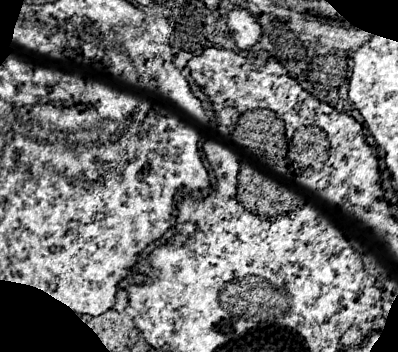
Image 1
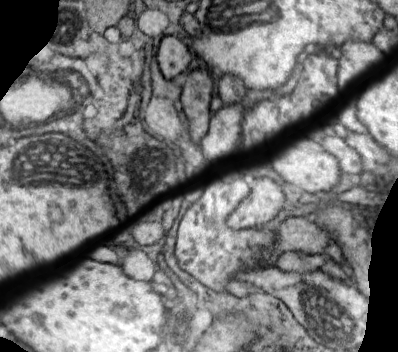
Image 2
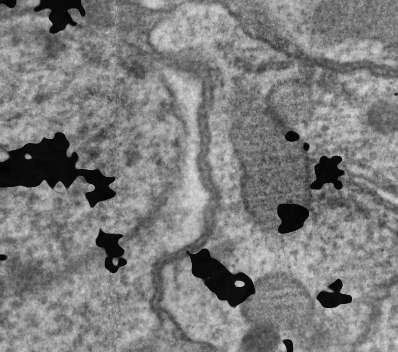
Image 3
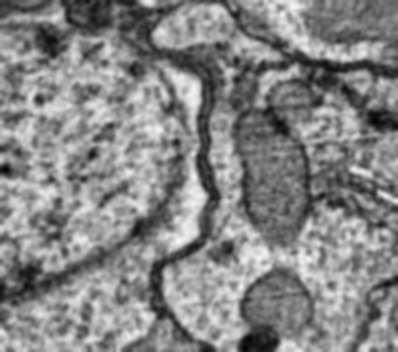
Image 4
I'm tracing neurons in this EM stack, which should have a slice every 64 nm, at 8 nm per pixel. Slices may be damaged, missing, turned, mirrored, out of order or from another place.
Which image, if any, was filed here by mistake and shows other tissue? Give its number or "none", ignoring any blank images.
2

